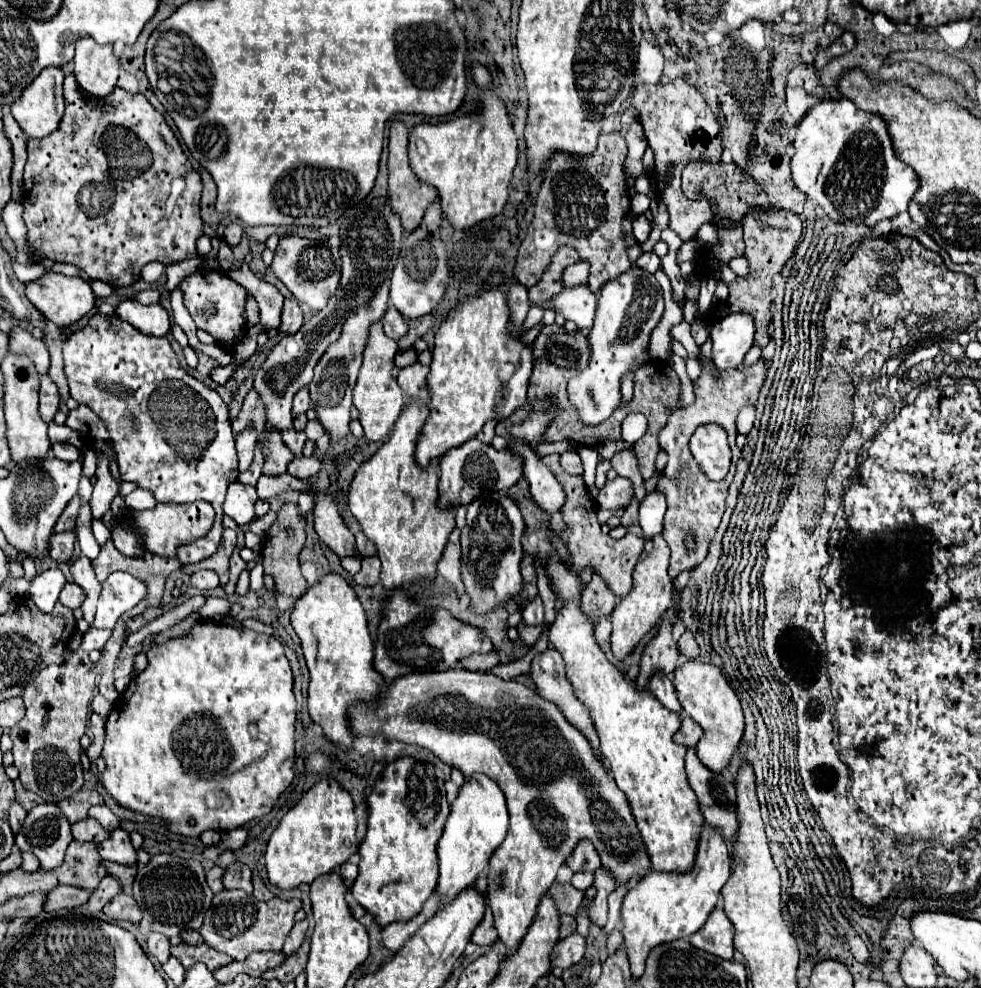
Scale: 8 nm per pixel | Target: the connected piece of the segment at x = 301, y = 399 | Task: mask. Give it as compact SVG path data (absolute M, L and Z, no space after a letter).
M300 389L296 395L294 395L294 405L292 405L292 413L294 417L300 415L300 413L306 413L310 409L310 397L308 397L308 389Z

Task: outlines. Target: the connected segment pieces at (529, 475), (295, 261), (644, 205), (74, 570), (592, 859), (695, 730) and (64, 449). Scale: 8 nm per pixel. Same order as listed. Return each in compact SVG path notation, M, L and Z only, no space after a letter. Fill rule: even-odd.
M514 441L512 451L518 453L520 457L524 457L524 477L530 483L530 495L538 503L538 507L544 509L552 517L550 529L560 533L564 529L564 521L562 521L562 513L560 513L564 499L566 499L564 489L560 487L560 483L556 481L552 471L546 469L546 465L540 461L540 457L536 457L536 453L530 445L526 445L522 441Z
M286 235L280 239L276 251L274 251L274 261L272 261L272 271L274 275L288 287L288 291L300 301L312 307L314 311L320 311L326 307L328 299L332 293L338 289L340 281L340 253L338 247L332 247L322 241L312 241L304 239L298 235Z
M636 193L632 197L632 211L630 211L630 217L636 219L638 215L644 215L644 211L650 207L650 197L644 197L642 193Z
M80 553L76 561L72 561L70 565L70 573L74 577L74 583L78 583L86 591L86 601L82 603L82 611L84 611L84 619L92 625L94 613L96 613L96 601L102 591L102 585L96 579L96 573L92 569L92 561Z
M584 839L584 841L578 843L574 853L566 859L566 865L574 873L578 873L578 871L592 871L594 873L598 869L598 865L600 865L600 857L598 857L594 845Z
M684 715L682 717L682 727L678 729L674 741L680 743L680 745L686 745L686 747L696 747L700 737L702 737L702 727L698 723L694 723L688 715Z
M56 443L56 445L52 445L52 451L62 461L78 461L80 459L80 451L70 443Z

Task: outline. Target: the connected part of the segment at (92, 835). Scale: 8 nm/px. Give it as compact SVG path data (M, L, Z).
M82 819L78 823L72 825L72 837L78 841L94 841L94 843L102 843L110 833L94 819Z

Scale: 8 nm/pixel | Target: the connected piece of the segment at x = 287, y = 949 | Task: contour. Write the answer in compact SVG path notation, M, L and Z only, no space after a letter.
M304 919L302 923L296 923L294 927L292 927L292 931L290 931L290 939L286 941L286 945L284 945L284 949L282 949L282 953L288 957L290 953L294 953L300 945L302 945L302 941L304 941L304 937L306 937L306 931L308 931L308 921Z

